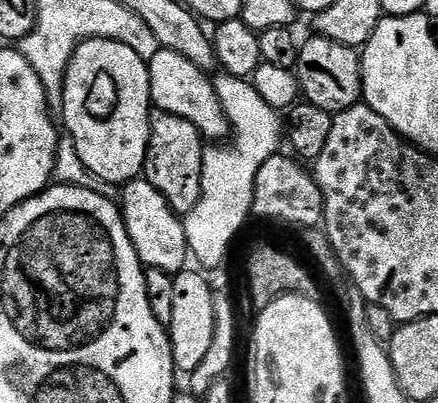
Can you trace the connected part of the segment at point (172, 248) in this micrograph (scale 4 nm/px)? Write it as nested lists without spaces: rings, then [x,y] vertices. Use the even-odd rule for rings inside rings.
[[[141,176],[123,183],[118,205],[124,216],[126,232],[147,269],[175,276],[189,265],[190,253],[181,215],[172,211],[166,196],[162,196],[147,178]]]

